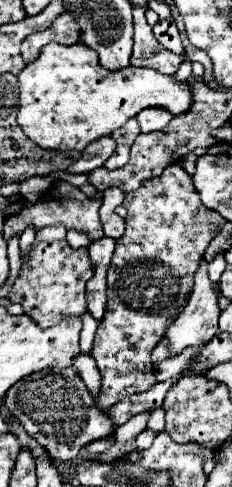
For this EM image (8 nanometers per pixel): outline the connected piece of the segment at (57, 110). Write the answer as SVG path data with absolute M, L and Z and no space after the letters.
M49 43L43 47L37 61L29 63L19 73L19 115L17 123L23 129L23 133L37 143L43 149L55 149L55 151L83 151L91 141L111 135L115 129L123 127L131 117L137 117L139 111L149 107L161 107L167 109L173 117L187 113L189 105L193 103L191 89L187 81L175 81L175 75L163 75L153 69L143 67L125 67L121 71L107 71L101 69L97 53L89 49L87 45L55 45Z

